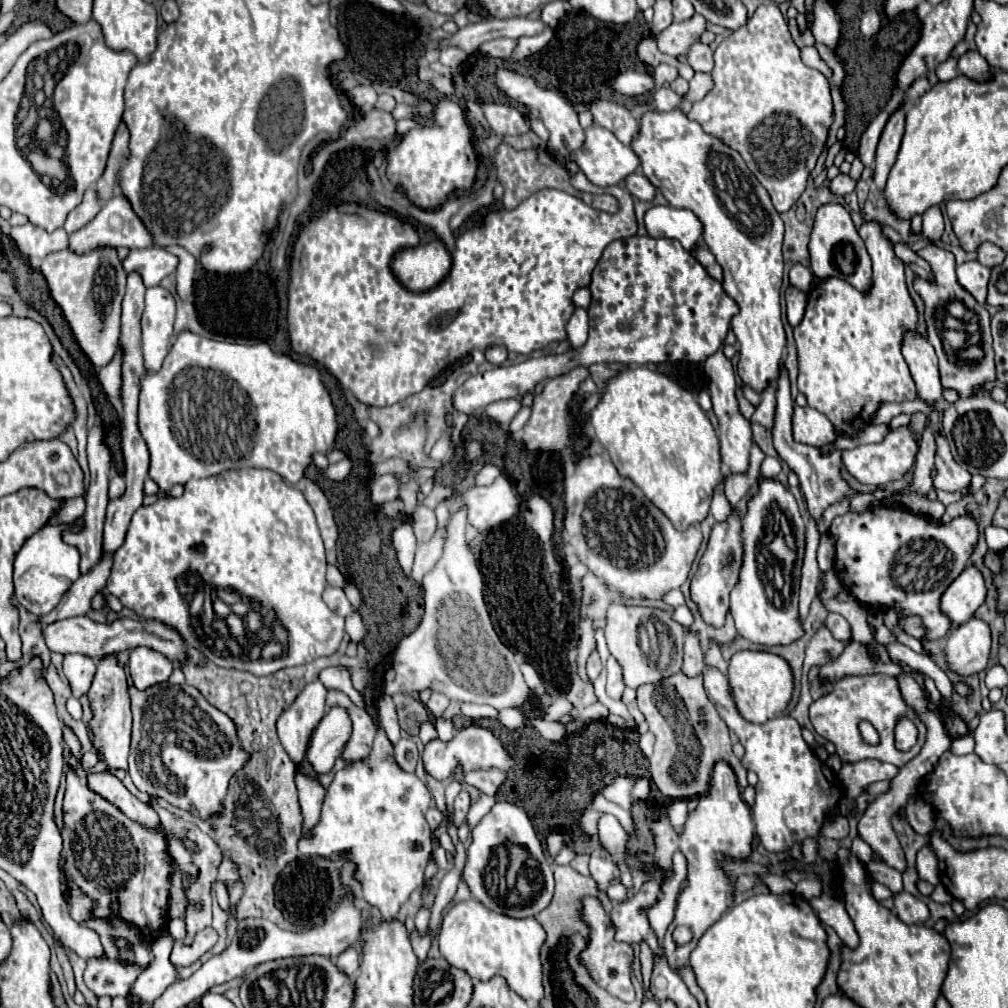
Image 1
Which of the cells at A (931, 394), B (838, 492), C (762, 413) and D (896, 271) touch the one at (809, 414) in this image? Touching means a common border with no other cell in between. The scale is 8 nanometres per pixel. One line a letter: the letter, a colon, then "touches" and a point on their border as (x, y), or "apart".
A: apart
B: touches (793, 434)
C: apart
D: touches (825, 417)

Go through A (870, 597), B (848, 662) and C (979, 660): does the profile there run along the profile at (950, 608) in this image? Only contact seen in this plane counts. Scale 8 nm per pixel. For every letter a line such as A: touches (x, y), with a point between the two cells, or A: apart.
A: touches (943, 594)
B: apart
C: touches (963, 623)

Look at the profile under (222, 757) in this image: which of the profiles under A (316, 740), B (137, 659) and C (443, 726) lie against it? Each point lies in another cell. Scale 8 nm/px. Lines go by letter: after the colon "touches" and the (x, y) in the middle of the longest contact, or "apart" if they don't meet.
A: apart
B: touches (150, 685)
C: apart

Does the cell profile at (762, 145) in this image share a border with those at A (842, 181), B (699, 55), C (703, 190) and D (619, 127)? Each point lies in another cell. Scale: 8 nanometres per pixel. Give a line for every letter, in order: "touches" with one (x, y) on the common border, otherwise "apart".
A: apart
B: touches (713, 61)
C: touches (741, 157)
D: apart

